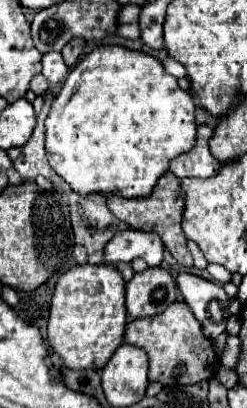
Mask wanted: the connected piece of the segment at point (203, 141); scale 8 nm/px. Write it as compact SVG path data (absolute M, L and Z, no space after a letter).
M209 125L197 127L197 141L189 153L181 153L169 163L169 171L183 179L183 177L213 177L219 171L219 161L209 151L209 137L213 129Z

